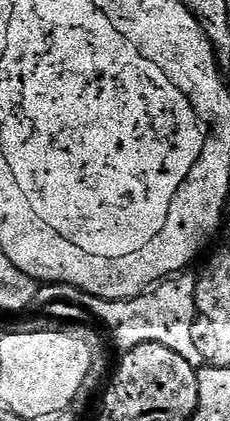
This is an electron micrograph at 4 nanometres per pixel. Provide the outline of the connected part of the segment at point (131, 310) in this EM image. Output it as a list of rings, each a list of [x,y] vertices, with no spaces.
[[[178,274],[172,278],[166,278],[160,283],[156,285],[152,290],[146,290],[141,293],[139,296],[134,296],[131,300],[101,300],[98,296],[92,296],[91,294],[87,294],[86,292],[79,291],[78,288],[72,288],[70,284],[46,284],[44,286],[38,287],[37,289],[37,298],[36,303],[40,304],[61,304],[66,300],[69,304],[78,304],[79,307],[82,308],[85,312],[90,312],[91,315],[94,316],[97,320],[102,320],[103,323],[109,327],[109,332],[111,335],[117,339],[117,344],[121,347],[121,350],[128,350],[130,348],[134,348],[135,346],[139,346],[140,344],[162,344],[163,346],[167,346],[171,350],[175,350],[175,354],[179,354],[179,358],[187,358],[187,362],[191,362],[195,366],[201,366],[205,364],[205,359],[203,358],[203,354],[197,349],[195,346],[195,338],[193,337],[193,322],[197,319],[197,276],[191,274]]]

